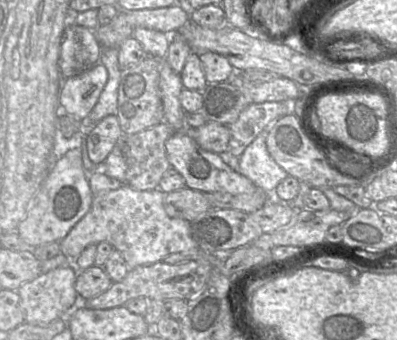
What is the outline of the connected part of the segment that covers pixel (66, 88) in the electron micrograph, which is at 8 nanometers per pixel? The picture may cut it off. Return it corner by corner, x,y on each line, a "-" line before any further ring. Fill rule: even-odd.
101,63
95,64
79,75
67,78
64,82
61,77
60,104
68,114
84,121
97,103
107,79
107,69

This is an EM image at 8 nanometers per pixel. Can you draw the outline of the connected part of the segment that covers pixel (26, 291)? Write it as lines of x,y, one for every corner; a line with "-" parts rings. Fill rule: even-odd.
73,263
41,273
18,290
25,322
49,324
67,310
74,310
80,299
75,290
78,270

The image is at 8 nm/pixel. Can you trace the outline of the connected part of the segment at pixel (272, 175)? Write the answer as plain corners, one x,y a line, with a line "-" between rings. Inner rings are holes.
268,124
239,156
239,173
252,183
272,195
277,185
288,174
270,156
266,148
266,138
270,131

